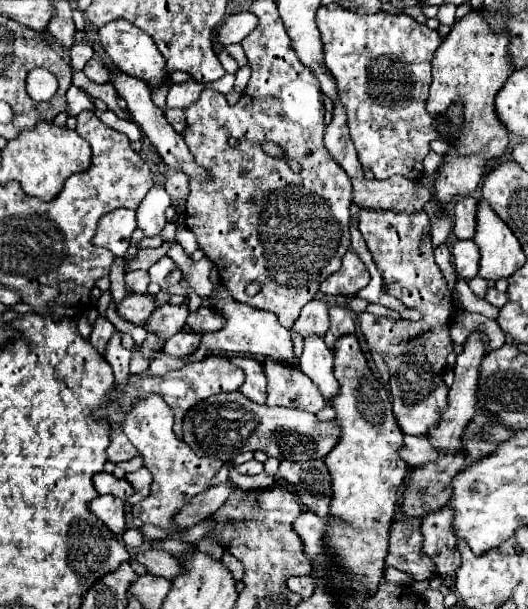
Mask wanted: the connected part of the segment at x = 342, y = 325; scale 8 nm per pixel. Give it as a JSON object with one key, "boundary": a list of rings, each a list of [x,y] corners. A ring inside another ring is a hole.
{"boundary":[[[331,306],[329,318],[331,318],[331,326],[325,334],[325,342],[327,342],[327,346],[333,348],[333,344],[339,336],[355,332],[355,322],[353,322],[351,310],[347,310],[347,306]]]}

